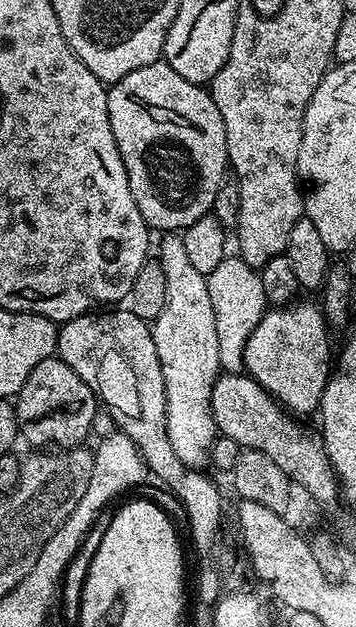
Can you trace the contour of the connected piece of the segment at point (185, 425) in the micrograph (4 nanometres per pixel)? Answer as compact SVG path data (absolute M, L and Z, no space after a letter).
M165 235L161 241L159 264L163 279L167 279L167 299L163 311L156 321L152 322L155 352L159 355L159 367L163 369L163 383L167 397L165 427L167 439L171 441L171 451L179 457L184 465L205 467L210 464L209 451L213 448L214 439L219 436L215 415L211 411L211 391L222 372L219 363L219 335L215 331L215 307L211 307L211 295L207 295L206 274L195 271L190 263L187 251L183 248L180 235Z

